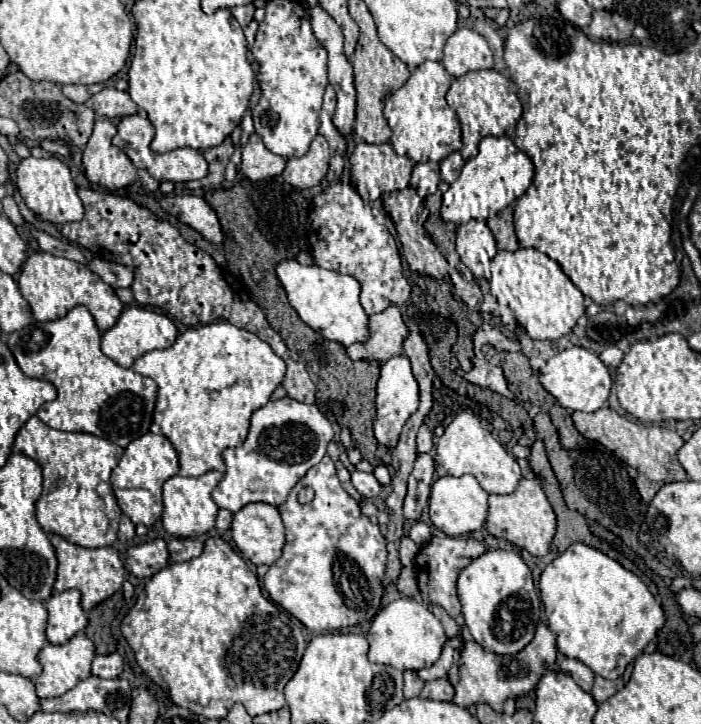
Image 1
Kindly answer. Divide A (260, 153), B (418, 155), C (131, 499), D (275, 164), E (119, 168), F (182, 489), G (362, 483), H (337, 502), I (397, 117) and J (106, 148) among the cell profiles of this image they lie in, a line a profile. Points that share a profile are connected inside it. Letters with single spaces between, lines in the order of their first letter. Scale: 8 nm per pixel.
A D
B I
C
E J
F
G
H

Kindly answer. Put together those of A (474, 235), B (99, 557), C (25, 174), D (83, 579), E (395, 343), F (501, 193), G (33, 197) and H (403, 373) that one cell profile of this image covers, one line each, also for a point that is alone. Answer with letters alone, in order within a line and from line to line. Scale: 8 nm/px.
A
B D
C G
E
F
H

